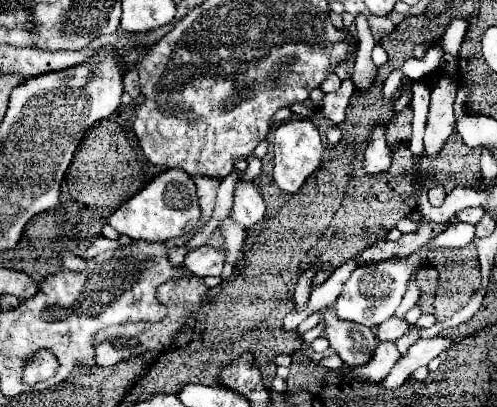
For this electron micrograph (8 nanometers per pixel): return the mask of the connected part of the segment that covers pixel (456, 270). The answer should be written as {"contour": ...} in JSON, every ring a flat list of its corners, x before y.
{"contour":[[473,245,465,249,439,249,431,253,429,257,431,265,439,271,439,285,437,285,437,296,435,299,435,315,439,321,451,317,454,313,462,309,469,299,475,295,475,291,481,287,481,271,478,252]]}

